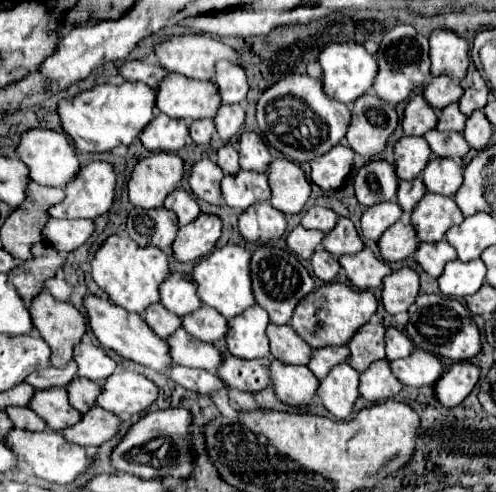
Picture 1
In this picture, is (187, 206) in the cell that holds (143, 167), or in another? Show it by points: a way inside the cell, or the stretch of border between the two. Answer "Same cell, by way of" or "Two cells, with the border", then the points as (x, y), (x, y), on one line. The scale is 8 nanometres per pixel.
Two cells, with the border (163, 207), (164, 202), (167, 200), (167, 197), (177, 187), (180, 186)

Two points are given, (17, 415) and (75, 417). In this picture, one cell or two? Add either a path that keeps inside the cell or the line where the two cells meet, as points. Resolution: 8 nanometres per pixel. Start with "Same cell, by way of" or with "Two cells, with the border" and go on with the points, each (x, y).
Two cells, with the border (29, 407), (34, 412), (36, 412), (36, 414), (38, 414), (40, 418), (43, 418), (47, 422), (48, 428)

